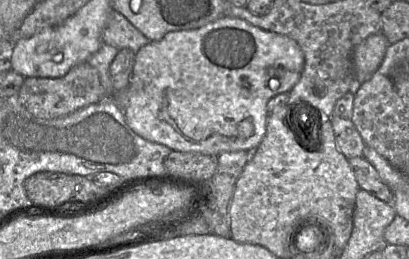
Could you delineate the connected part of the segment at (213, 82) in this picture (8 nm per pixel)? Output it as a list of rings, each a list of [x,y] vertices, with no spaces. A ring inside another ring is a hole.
[[[221,16],[217,20],[193,30],[173,31],[167,33],[161,40],[149,42],[139,49],[134,56],[134,64],[128,84],[128,104],[123,114],[130,128],[143,139],[164,145],[171,151],[197,152],[218,156],[223,152],[254,151],[266,132],[268,101],[281,93],[288,93],[296,85],[304,68],[304,54],[298,43],[293,39],[275,32],[265,31],[255,27],[245,20]]]

